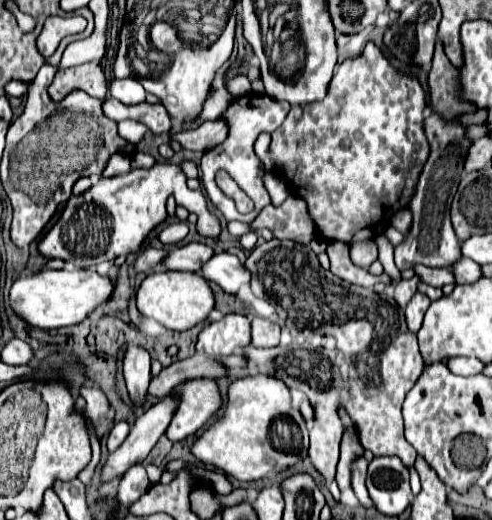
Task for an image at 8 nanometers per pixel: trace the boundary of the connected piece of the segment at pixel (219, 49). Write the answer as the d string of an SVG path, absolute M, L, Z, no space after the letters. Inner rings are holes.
M234 17L228 19L222 35L206 51L194 51L194 47L190 43L186 43L184 39L180 39L178 31L168 23L158 23L158 25L154 25L154 31L150 31L150 35L154 35L154 47L162 53L168 53L172 57L172 63L170 63L170 69L164 71L160 77L156 77L156 79L146 77L146 79L138 79L138 81L148 93L154 93L160 99L160 103L166 107L166 111L170 113L174 123L182 123L186 119L198 117L204 101L210 97L210 83L216 77L216 71L232 55L234 29L236 29L236 21L232 21L232 19Z

